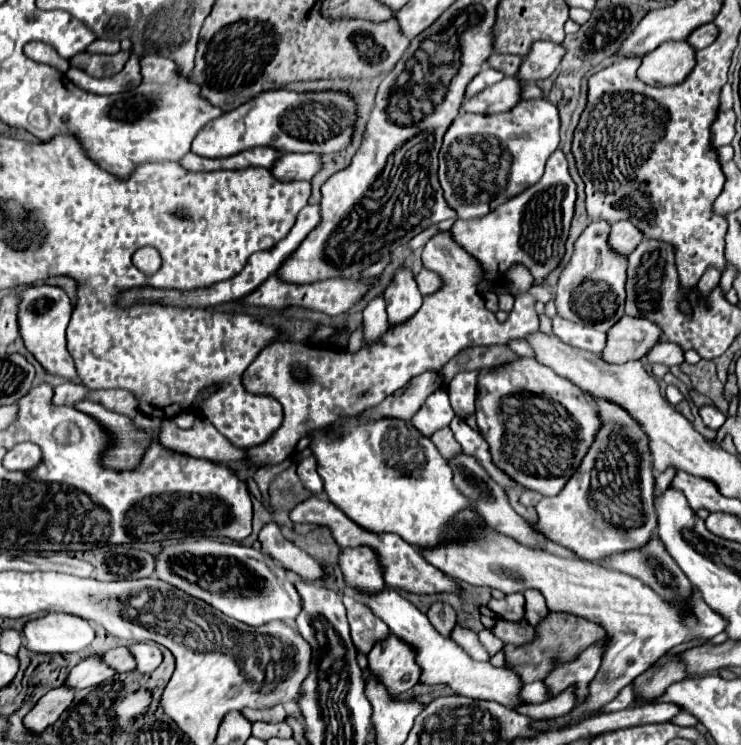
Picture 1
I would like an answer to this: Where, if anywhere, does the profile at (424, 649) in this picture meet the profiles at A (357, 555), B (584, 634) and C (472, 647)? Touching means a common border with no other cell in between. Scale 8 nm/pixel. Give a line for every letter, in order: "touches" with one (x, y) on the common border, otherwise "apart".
A: touches (365, 592)
B: touches (515, 674)
C: touches (466, 651)

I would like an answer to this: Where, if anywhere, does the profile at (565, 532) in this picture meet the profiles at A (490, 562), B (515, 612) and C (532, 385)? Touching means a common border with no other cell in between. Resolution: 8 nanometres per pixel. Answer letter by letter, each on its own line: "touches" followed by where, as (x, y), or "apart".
A: touches (587, 560)
B: apart
C: touches (586, 452)

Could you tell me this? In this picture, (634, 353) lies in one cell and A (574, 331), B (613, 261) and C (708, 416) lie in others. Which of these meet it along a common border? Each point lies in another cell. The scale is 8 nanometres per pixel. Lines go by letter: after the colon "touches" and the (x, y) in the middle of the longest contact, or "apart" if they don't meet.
A: touches (605, 343)
B: touches (615, 323)
C: apart

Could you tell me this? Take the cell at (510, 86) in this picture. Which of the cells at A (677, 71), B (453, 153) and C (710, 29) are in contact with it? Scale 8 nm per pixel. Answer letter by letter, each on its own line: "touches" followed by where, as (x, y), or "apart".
A: apart
B: touches (492, 113)
C: apart

